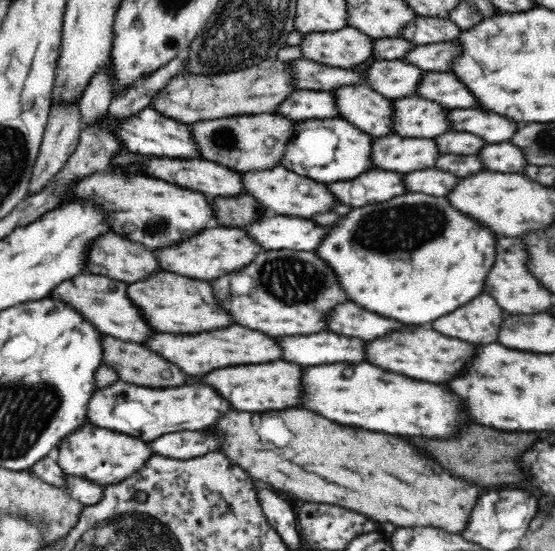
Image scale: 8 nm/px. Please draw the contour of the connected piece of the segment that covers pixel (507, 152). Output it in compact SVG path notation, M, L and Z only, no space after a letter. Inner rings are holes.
M510 142L502 144L488 144L478 152L478 158L482 158L484 168L488 172L506 172L506 174L524 174L530 166L522 148L514 146Z

